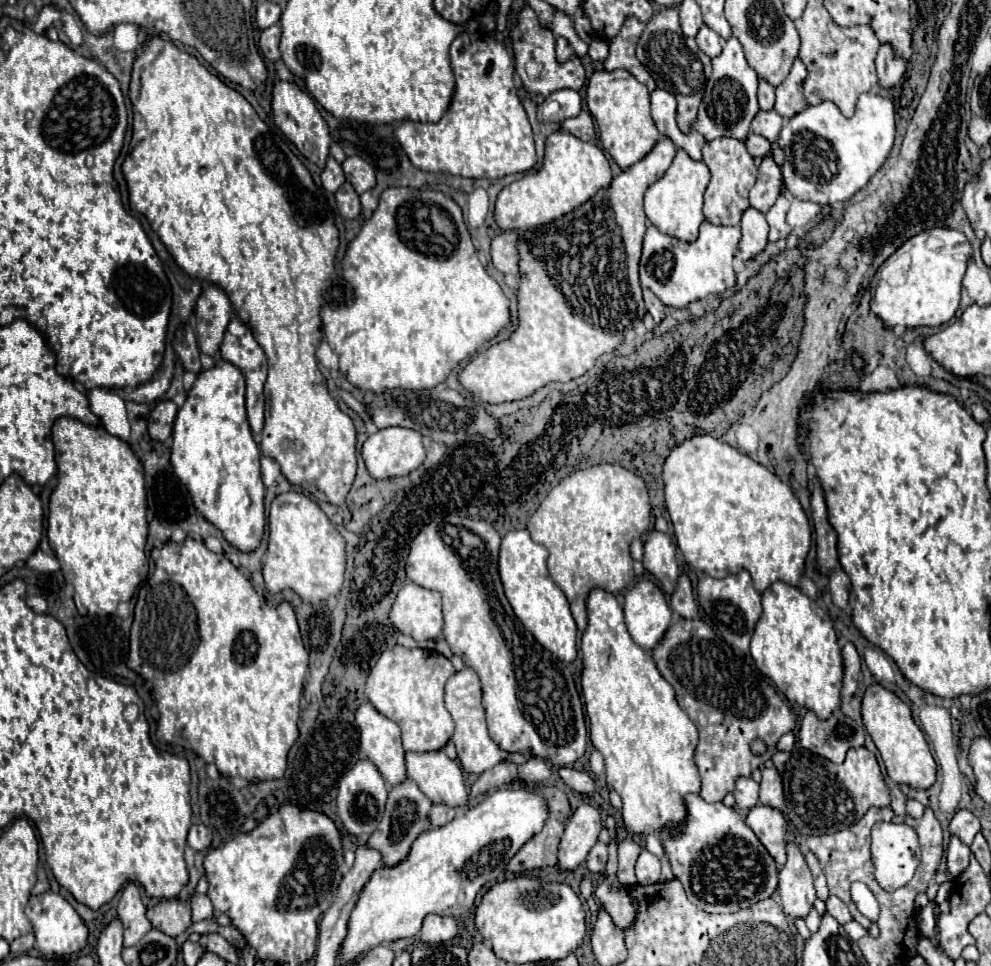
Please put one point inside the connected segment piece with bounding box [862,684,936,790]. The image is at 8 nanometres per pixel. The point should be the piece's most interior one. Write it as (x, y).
(888, 720)

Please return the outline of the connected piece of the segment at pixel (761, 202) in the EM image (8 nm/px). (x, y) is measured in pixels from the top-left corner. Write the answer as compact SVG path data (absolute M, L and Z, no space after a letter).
M764 158L762 166L758 168L758 180L750 190L750 206L766 214L780 194L780 180L782 172L776 162L772 158Z

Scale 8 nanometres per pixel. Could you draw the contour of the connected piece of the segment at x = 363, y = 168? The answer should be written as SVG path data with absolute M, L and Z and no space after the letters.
M352 156L352 158L344 160L342 168L344 168L346 180L356 188L358 194L364 194L364 192L368 192L368 190L374 188L374 184L376 184L374 168L366 160Z

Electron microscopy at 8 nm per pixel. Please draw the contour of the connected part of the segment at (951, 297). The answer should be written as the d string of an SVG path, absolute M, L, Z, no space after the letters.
M932 228L910 238L882 266L870 310L888 330L942 326L954 318L960 304L962 278L972 254L968 238L958 230Z

